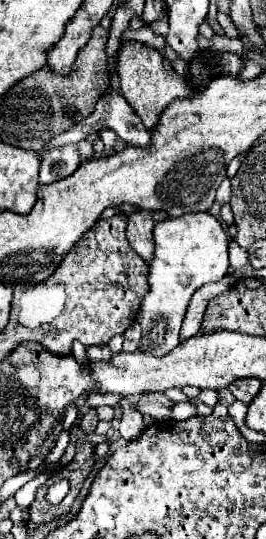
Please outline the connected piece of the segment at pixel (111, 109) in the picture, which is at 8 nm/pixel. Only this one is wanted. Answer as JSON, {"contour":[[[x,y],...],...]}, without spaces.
{"contour":[[[109,90],[95,104],[95,110],[91,116],[75,124],[69,132],[57,136],[45,150],[57,148],[69,142],[77,144],[85,140],[89,134],[99,134],[105,128],[115,130],[121,140],[125,140],[127,144],[135,144],[135,146],[145,146],[149,144],[149,138],[151,138],[149,130],[145,128],[141,118],[135,114],[135,110],[129,106],[129,102],[121,96],[121,92]]]}

